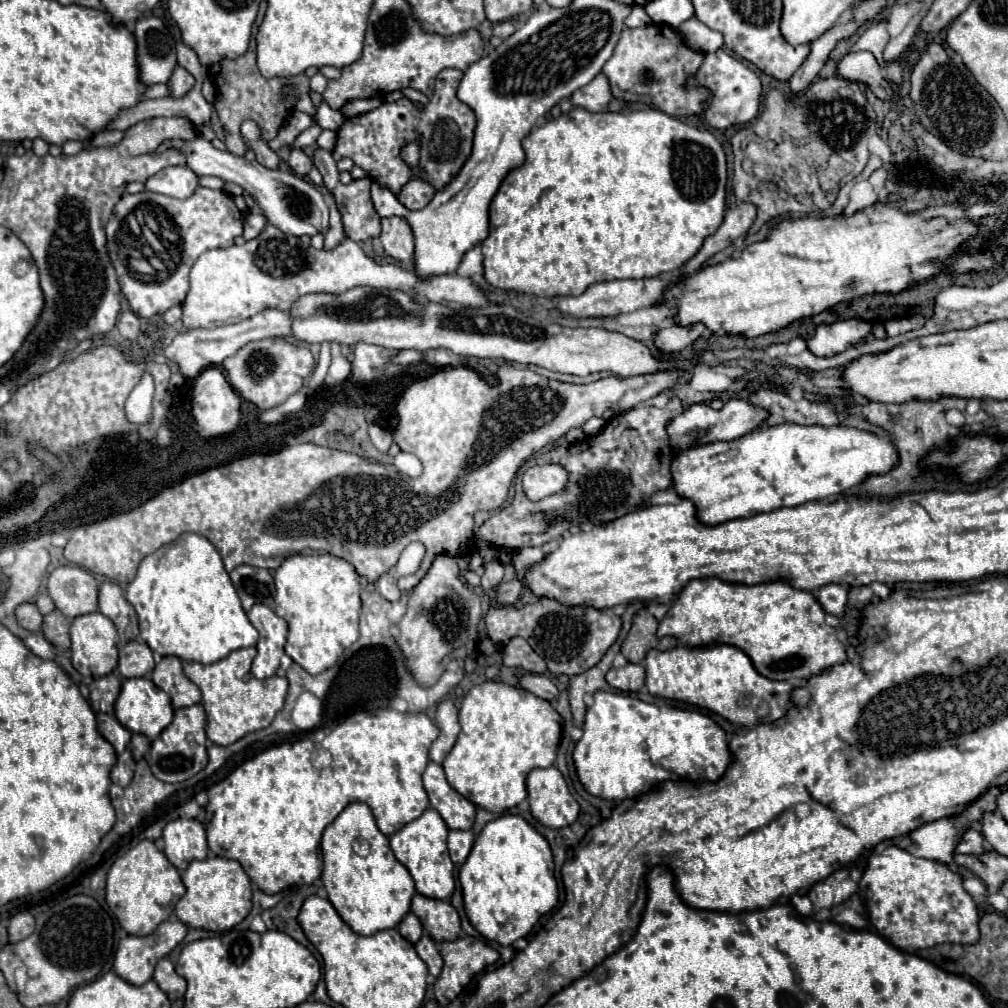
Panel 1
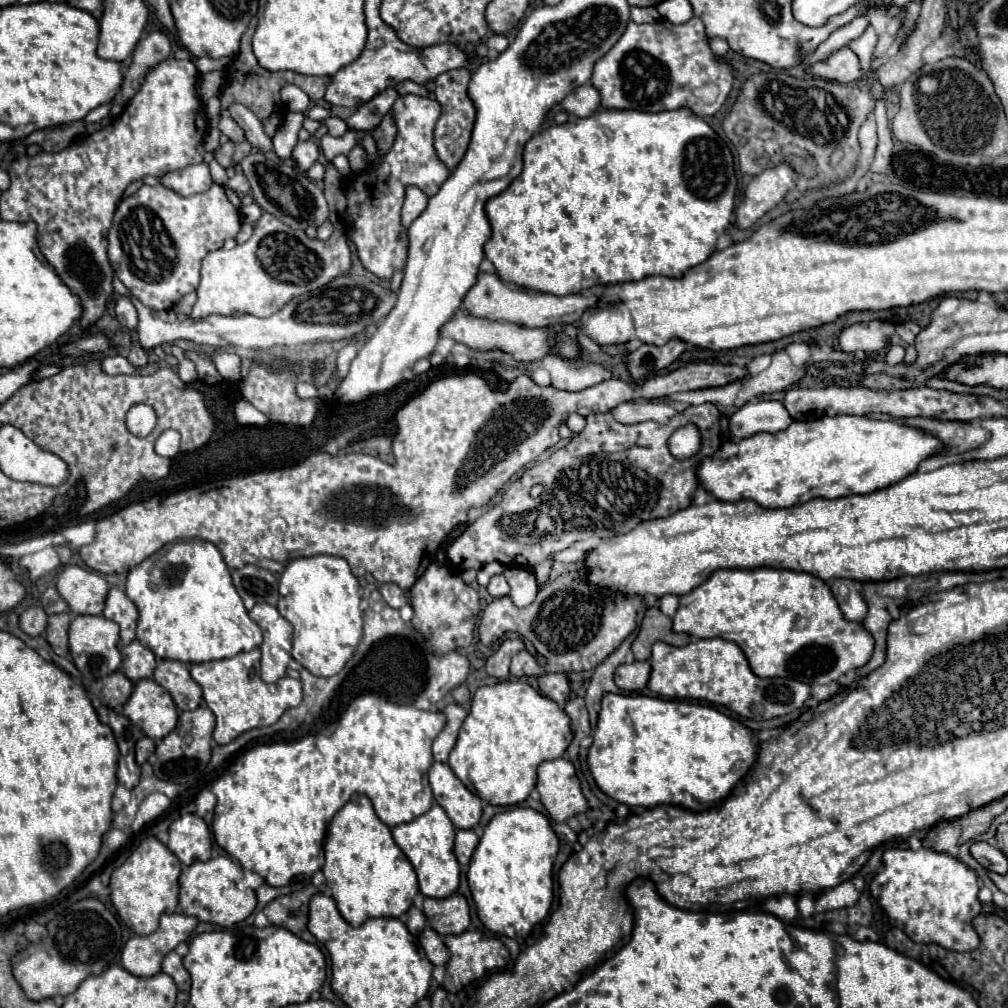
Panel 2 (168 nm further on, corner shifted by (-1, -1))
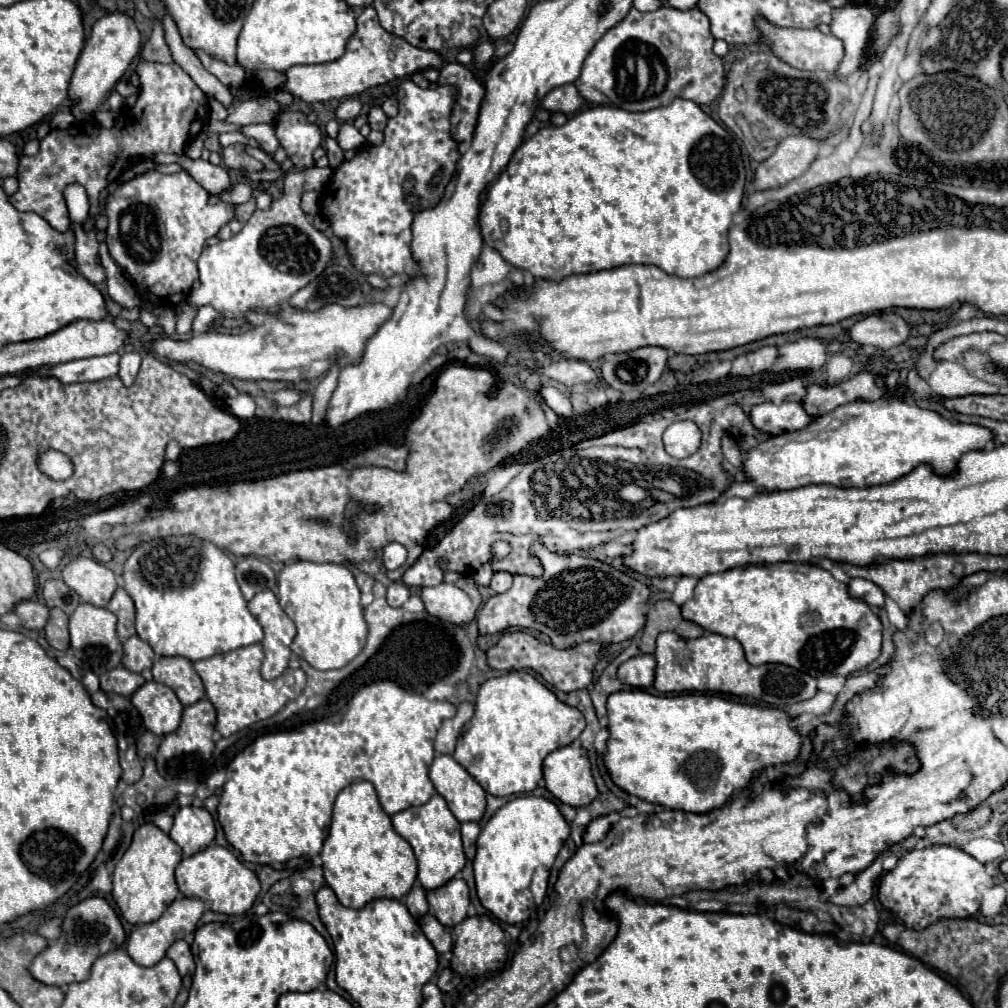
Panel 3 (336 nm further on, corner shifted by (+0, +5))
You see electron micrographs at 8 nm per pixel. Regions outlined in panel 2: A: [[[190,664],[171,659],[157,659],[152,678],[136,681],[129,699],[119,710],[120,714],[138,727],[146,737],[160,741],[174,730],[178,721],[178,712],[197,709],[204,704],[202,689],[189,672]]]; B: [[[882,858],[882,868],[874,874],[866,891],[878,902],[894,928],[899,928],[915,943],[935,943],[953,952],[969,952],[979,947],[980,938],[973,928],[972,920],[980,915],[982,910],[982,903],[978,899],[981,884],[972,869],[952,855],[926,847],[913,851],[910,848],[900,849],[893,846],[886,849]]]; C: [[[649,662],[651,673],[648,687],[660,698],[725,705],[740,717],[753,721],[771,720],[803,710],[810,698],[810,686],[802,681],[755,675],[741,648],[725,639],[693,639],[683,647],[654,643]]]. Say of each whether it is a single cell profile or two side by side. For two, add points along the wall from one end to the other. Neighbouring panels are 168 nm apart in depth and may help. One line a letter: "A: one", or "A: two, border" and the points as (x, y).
A: two, border (152, 678), (168, 692), (179, 710)
B: one
C: one

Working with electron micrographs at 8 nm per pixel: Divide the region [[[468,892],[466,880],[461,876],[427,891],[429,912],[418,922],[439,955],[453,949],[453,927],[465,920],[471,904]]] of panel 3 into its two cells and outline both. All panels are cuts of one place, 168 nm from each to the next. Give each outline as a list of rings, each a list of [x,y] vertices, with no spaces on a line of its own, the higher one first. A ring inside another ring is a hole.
[[[452,878],[440,888],[427,891],[429,912],[434,914],[440,924],[448,928],[455,927],[467,916],[468,905],[471,904],[468,892],[464,878]]]
[[[431,912],[420,917],[418,922],[424,935],[430,940],[439,955],[450,952],[453,949],[453,928],[440,924],[440,921]]]

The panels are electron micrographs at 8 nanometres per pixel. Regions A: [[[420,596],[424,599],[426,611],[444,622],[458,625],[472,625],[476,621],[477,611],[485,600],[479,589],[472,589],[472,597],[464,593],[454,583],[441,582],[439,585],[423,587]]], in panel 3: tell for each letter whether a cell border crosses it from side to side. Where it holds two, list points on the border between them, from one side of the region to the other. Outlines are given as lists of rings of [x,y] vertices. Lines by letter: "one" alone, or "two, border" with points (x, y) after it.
A: one

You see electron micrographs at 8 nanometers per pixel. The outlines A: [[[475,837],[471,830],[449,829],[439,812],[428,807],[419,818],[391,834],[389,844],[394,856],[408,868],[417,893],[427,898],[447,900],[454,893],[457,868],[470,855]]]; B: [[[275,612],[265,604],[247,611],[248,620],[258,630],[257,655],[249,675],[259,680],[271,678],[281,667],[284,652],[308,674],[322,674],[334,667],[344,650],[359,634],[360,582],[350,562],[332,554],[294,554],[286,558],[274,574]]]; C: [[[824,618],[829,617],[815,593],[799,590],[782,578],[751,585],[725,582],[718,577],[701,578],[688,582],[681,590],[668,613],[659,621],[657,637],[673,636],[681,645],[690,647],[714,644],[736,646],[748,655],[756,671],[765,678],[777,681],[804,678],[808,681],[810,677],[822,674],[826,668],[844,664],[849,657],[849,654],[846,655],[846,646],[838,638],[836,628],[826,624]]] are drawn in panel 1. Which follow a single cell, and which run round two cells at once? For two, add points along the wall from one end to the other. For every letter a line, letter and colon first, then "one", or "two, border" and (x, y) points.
A: two, border (450, 829), (446, 838), (446, 845), (451, 862), (456, 869)
B: two, border (276, 614), (288, 626), (284, 645), (285, 651)
C: one

